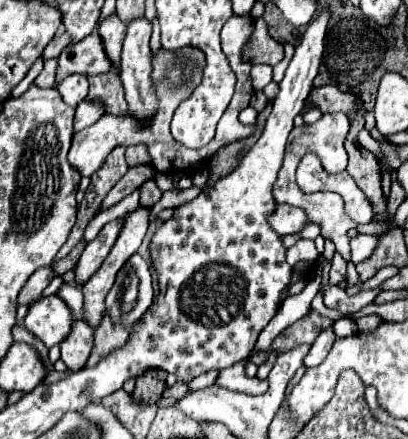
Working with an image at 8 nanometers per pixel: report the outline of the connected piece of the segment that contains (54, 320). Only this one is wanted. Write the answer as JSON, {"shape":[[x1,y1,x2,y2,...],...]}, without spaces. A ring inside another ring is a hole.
{"shape":[[57,295,39,297,37,301,33,301,23,321,25,329,39,337,45,343,45,347,59,345,61,339,67,337,71,323,73,315]]}

